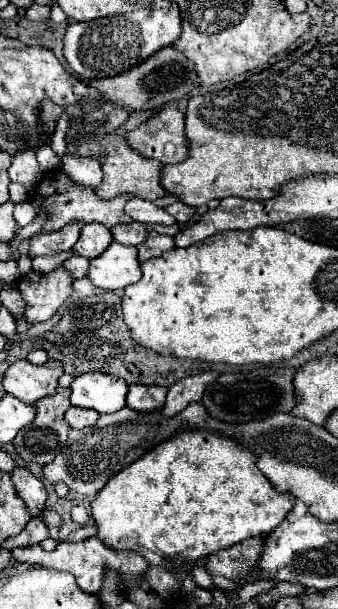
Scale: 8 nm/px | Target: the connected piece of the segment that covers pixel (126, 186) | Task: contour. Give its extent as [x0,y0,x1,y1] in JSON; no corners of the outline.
[96,133,178,207]

